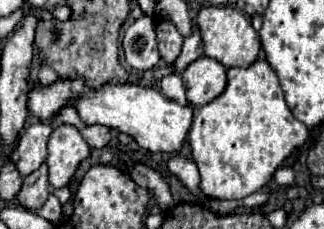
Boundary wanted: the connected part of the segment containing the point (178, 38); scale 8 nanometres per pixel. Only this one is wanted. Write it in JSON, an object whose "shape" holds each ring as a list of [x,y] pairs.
{"shape":[[[167,20],[157,24],[157,42],[159,42],[159,54],[167,64],[173,64],[179,54],[181,54],[181,46],[183,46],[183,36],[175,30],[173,24],[169,24]]]}

